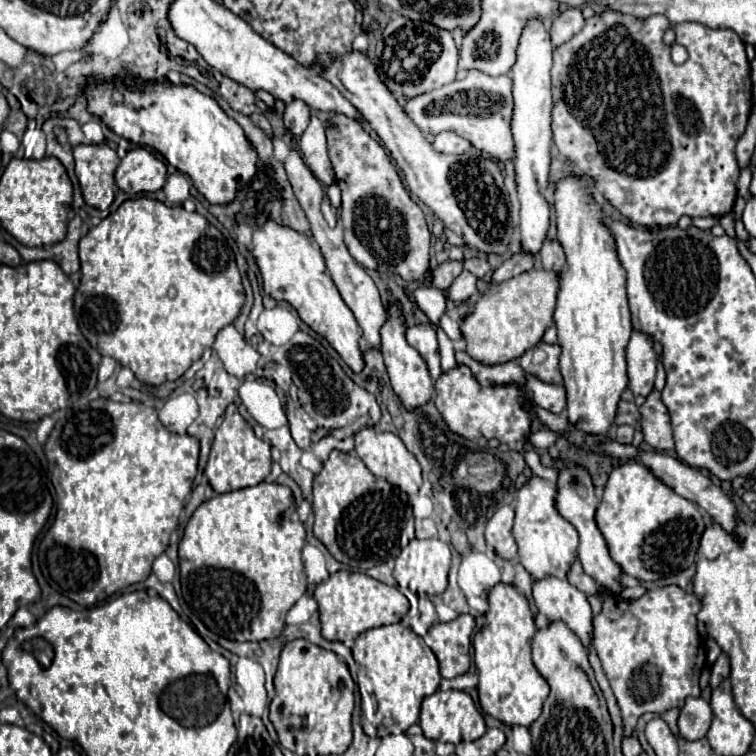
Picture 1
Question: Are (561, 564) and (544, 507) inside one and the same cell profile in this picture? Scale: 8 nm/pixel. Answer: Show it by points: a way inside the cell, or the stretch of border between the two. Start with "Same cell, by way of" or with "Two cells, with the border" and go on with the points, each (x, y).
Same cell, by way of (561, 541)

